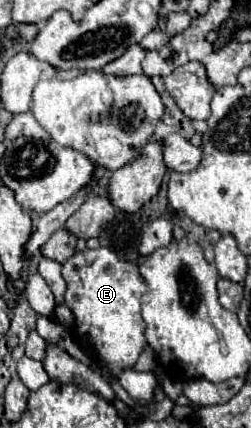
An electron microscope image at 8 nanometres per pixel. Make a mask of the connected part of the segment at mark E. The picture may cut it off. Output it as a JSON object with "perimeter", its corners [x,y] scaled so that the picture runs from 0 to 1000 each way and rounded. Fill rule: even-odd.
{"perimeter":[[[390,577],[390,582],[335,582],[303,586],[255,619],[247,619],[247,647],[263,657],[263,689],[255,708],[295,736],[303,773],[343,764],[343,811],[382,834],[398,834],[422,848],[422,867],[454,881],[470,881],[494,862],[526,862],[550,843],[558,825],[582,811],[582,755],[566,755],[558,736],[558,694],[582,685],[582,657],[566,643],[550,643],[550,619],[494,610],[470,600],[450,582]]]}

